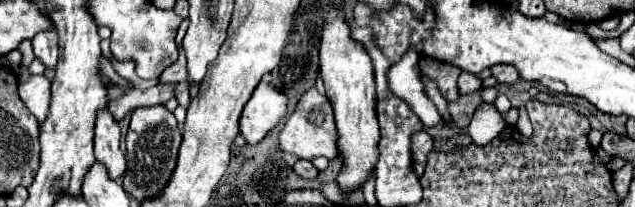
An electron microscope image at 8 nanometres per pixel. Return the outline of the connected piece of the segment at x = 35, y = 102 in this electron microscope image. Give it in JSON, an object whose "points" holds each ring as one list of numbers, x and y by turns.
{"points":[[26,65,18,67,18,89,20,97,30,113,42,125,50,111,50,81,44,75,32,75]]}

